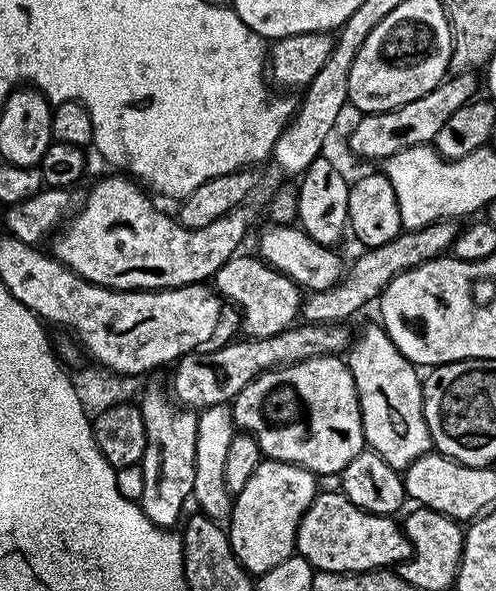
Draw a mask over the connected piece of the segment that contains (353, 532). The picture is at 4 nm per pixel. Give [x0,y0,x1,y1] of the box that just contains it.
[295,490,413,575]

